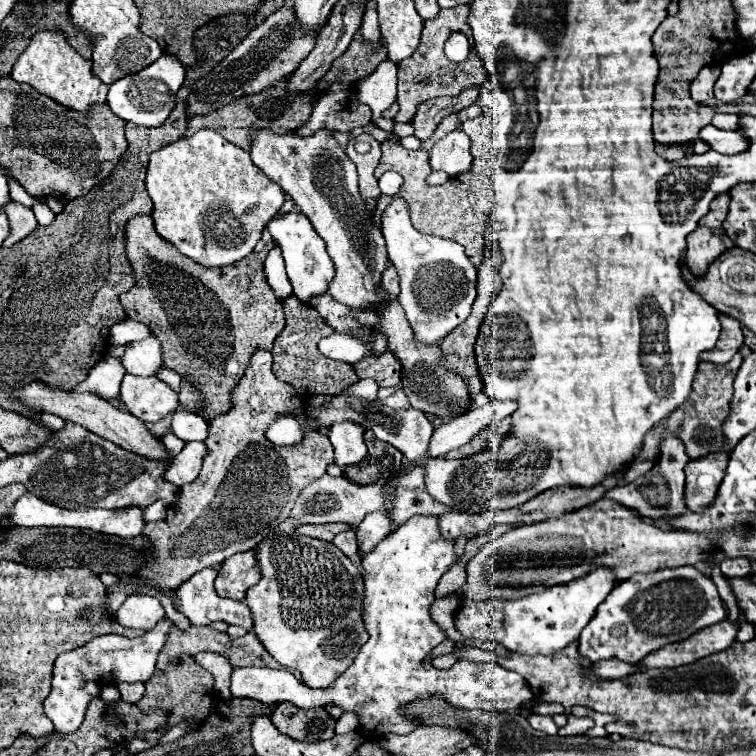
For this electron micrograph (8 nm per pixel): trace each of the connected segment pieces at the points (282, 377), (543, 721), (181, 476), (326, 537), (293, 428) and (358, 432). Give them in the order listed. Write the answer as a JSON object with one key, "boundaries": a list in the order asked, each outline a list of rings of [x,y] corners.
{"boundaries":[[[[289,295],[283,301],[283,313],[285,313],[287,323],[285,323],[285,329],[277,335],[277,339],[273,343],[273,351],[271,351],[273,353],[273,375],[279,381],[293,385],[305,397],[313,397],[317,393],[339,395],[347,385],[359,381],[359,377],[355,375],[355,369],[351,365],[327,359],[319,353],[319,349],[317,349],[319,339],[323,339],[335,331],[329,323],[325,323],[325,319],[319,315],[319,311],[315,311],[311,305],[299,301],[295,295]]],[[[533,713],[529,717],[529,723],[533,729],[539,729],[539,731],[545,731],[547,735],[555,735],[557,733],[557,725],[553,723],[553,719],[549,715],[537,715]]],[[[185,443],[183,451],[175,455],[173,463],[167,467],[165,479],[169,479],[177,487],[181,487],[183,483],[191,483],[201,469],[201,459],[205,457],[205,451],[205,443]]],[[[331,523],[331,525],[299,525],[297,533],[299,535],[307,535],[307,537],[315,537],[321,541],[333,541],[333,537],[341,531],[347,531],[349,527],[345,527],[343,523]]],[[[291,415],[279,417],[267,429],[267,439],[275,445],[293,445],[293,443],[299,443],[301,437],[303,437],[303,429]]],[[[353,421],[335,423],[329,429],[329,439],[335,447],[335,463],[345,469],[347,465],[359,463],[367,455],[367,447],[363,443],[365,429]]]]}

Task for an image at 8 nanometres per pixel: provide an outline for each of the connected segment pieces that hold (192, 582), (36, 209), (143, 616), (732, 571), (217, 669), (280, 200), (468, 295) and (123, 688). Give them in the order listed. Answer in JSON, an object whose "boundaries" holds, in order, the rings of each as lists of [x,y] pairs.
{"boundaries":[[[[207,567],[207,569],[197,571],[189,581],[185,581],[177,589],[179,611],[189,617],[191,625],[209,625],[213,621],[225,621],[225,623],[233,623],[233,625],[239,625],[239,627],[251,631],[253,629],[253,617],[251,617],[251,611],[249,611],[247,603],[245,601],[235,601],[235,599],[219,597],[217,591],[215,591],[215,587],[213,587],[215,577],[217,577],[217,569]]],[[[37,201],[32,210],[38,223],[42,226],[50,225],[56,217],[56,215],[48,208],[48,206],[41,201]]],[[[137,593],[129,595],[115,615],[123,627],[153,629],[165,617],[165,609],[157,597],[147,593]]],[[[742,557],[742,566],[736,566],[735,559],[726,558],[720,563],[720,569],[723,575],[729,578],[745,577],[751,573],[751,561]]],[[[203,651],[203,653],[193,655],[193,659],[215,677],[215,693],[219,693],[219,697],[224,701],[232,699],[229,689],[229,675],[231,675],[229,657],[213,653],[213,651]]],[[[201,129],[191,137],[183,137],[155,151],[149,159],[145,183],[155,205],[151,217],[157,233],[175,243],[183,255],[191,257],[203,267],[225,267],[247,257],[255,249],[267,221],[285,203],[285,193],[281,187],[277,187],[259,167],[253,165],[249,153],[211,129]]],[[[387,171],[378,180],[381,191],[395,201],[383,213],[383,237],[387,241],[387,253],[391,265],[399,273],[401,293],[399,305],[405,311],[409,325],[413,327],[415,339],[423,345],[439,345],[445,335],[449,335],[455,327],[459,327],[471,313],[471,305],[477,297],[477,269],[471,259],[465,255],[465,247],[443,239],[419,233],[409,221],[409,209],[403,199],[399,199],[399,187],[403,185],[403,177],[395,171]]],[[[121,682],[117,684],[117,687],[119,688],[121,699],[127,701],[127,703],[136,704],[145,693],[145,684],[141,682]]]]}

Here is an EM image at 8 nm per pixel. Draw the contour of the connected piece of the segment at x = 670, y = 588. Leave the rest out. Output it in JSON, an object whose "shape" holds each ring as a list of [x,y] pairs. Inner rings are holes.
{"shape":[[[693,565],[636,574],[621,581],[598,606],[591,623],[581,631],[577,651],[591,663],[613,657],[625,663],[639,663],[645,655],[667,643],[683,641],[691,635],[691,629],[695,633],[721,619],[725,619],[725,611],[715,583]],[[663,625],[681,625],[681,629],[667,635]]]}

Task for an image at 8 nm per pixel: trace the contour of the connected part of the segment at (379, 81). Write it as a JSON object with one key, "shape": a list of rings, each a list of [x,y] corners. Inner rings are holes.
{"shape":[[[386,60],[375,67],[375,71],[356,82],[357,99],[373,111],[373,121],[387,111],[397,97],[397,65]]]}

